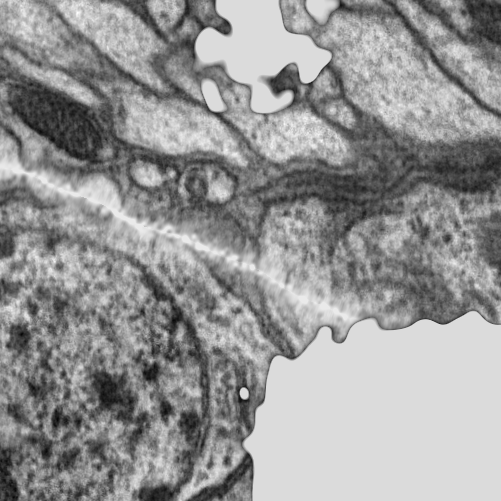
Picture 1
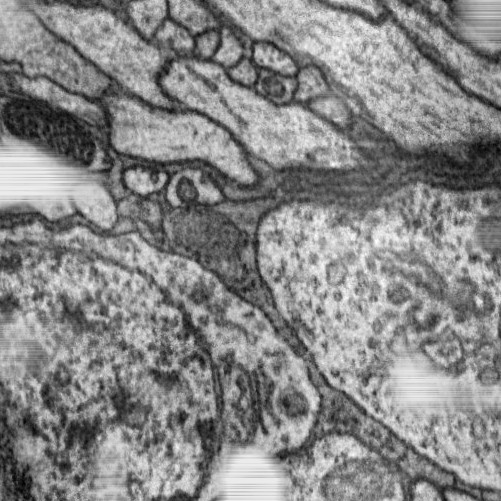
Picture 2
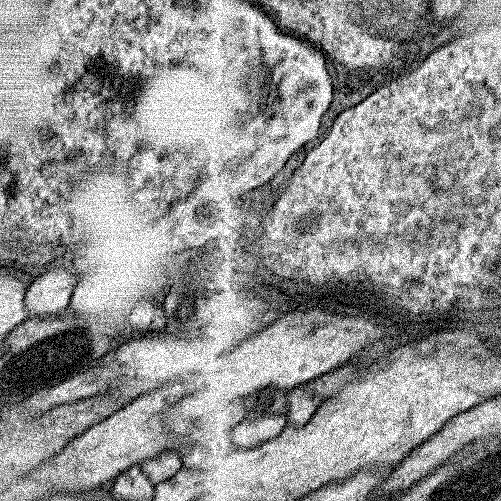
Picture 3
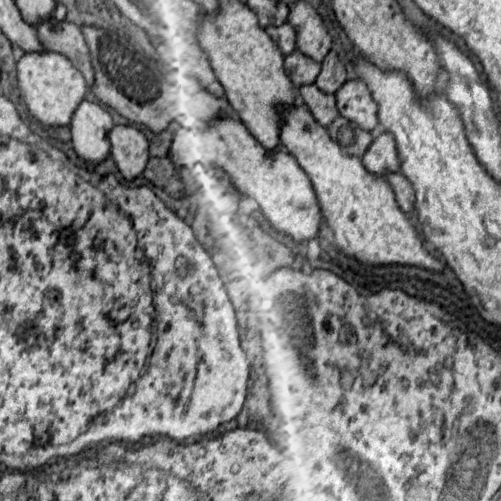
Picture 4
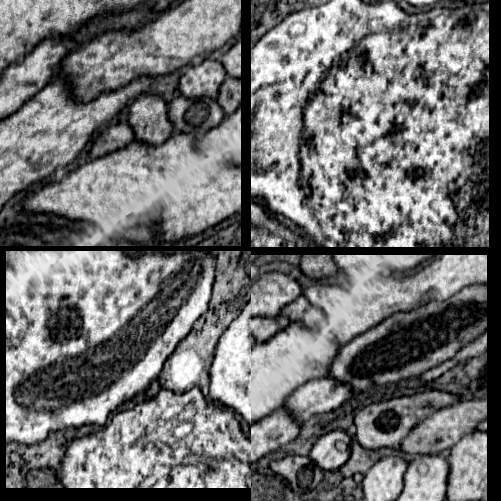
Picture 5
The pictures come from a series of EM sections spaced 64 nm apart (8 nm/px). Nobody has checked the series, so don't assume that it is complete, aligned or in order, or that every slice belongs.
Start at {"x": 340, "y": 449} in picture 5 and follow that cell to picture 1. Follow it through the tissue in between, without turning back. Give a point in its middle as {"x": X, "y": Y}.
{"x": 145, "y": 173}

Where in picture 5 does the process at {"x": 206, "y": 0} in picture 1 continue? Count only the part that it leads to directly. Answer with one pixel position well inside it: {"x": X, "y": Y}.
{"x": 273, "y": 291}

